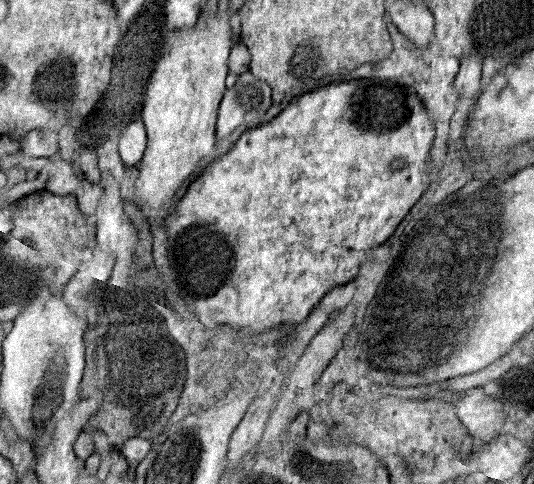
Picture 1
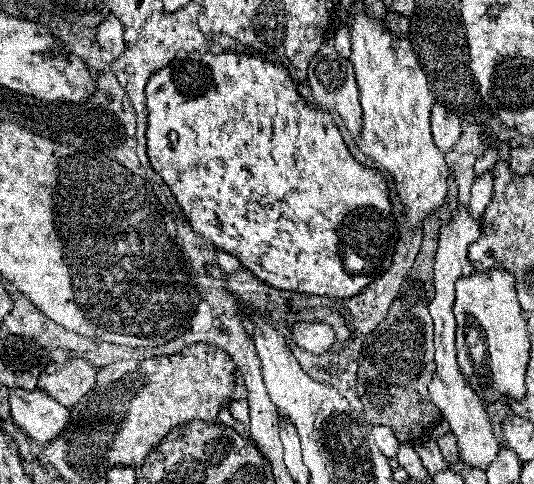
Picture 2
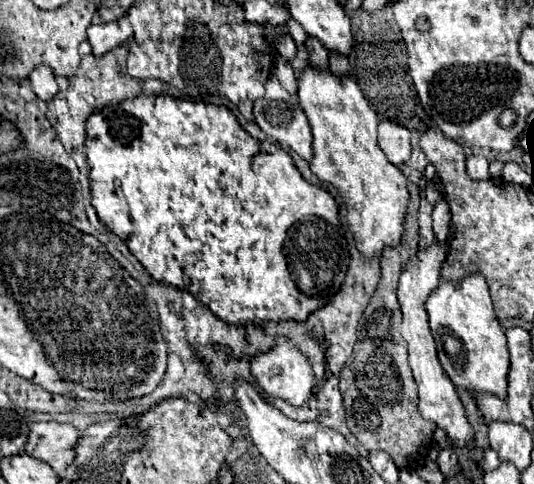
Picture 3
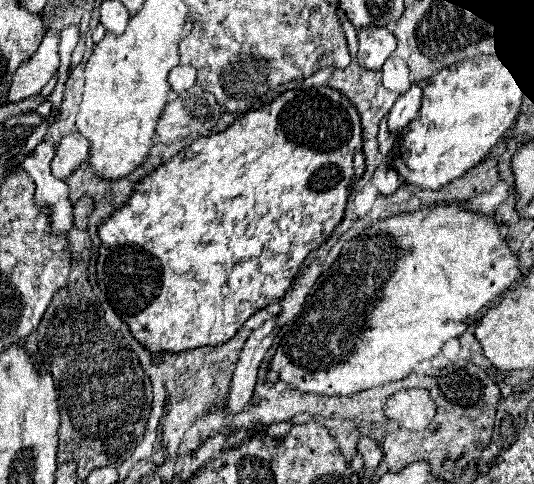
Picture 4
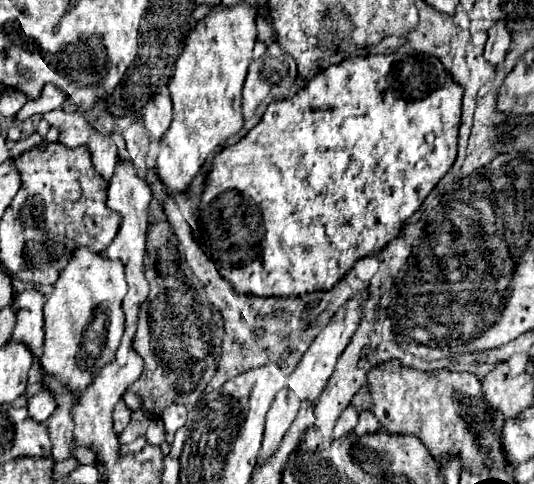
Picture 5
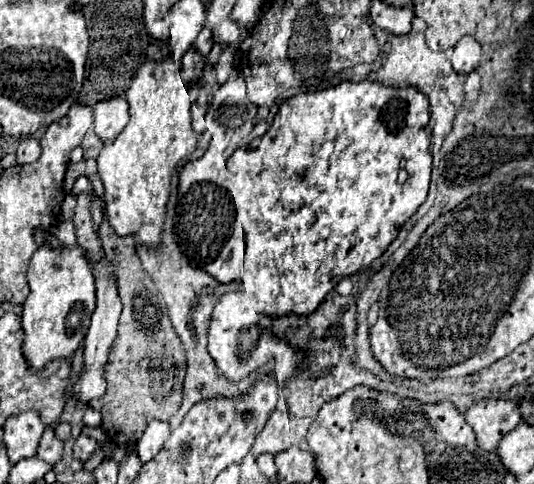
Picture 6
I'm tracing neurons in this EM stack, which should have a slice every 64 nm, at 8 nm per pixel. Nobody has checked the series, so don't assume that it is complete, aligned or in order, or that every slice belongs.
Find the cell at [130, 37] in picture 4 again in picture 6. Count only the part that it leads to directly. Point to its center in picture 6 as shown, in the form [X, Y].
[135, 169]

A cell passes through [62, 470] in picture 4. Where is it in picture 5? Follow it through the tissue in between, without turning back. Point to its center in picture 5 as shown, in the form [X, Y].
[120, 414]

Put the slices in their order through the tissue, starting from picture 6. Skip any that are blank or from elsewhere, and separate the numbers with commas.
6, 3, 2, 5, 1, 4

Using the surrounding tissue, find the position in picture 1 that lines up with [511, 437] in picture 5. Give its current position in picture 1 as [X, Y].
[488, 462]

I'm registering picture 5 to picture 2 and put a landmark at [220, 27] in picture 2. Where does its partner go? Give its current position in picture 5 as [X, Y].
[393, 26]

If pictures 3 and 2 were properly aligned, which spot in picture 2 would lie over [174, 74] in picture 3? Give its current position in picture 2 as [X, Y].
[242, 27]

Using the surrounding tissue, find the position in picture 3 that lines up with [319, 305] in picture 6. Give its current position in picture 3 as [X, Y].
[211, 313]

